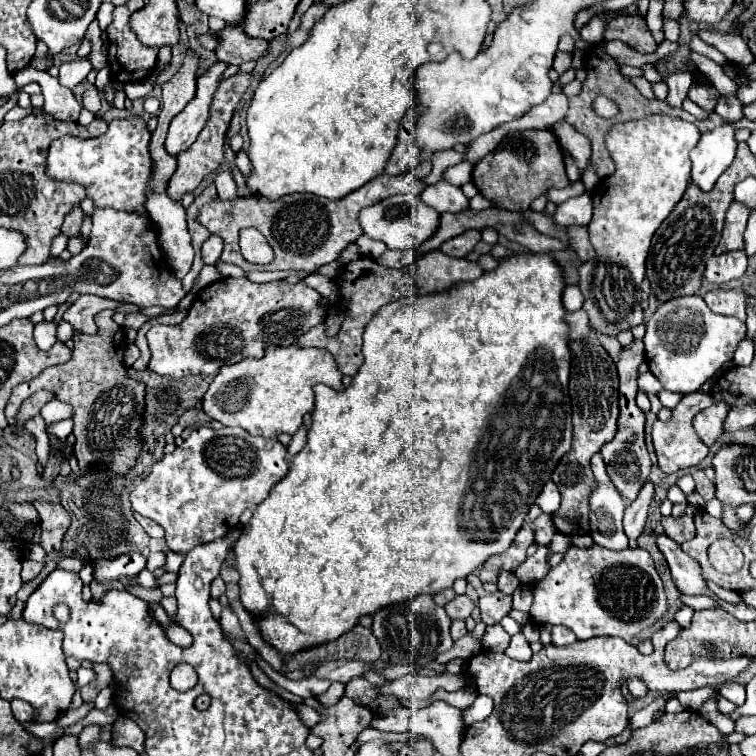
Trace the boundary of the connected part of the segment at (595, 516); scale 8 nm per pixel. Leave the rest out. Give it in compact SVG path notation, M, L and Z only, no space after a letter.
M594 456L594 476L598 488L590 494L590 536L596 544L612 550L628 548L628 538L622 528L622 514L626 502L610 482L602 456Z

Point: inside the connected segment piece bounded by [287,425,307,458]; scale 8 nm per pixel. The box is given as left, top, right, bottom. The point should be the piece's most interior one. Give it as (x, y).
(298, 441)

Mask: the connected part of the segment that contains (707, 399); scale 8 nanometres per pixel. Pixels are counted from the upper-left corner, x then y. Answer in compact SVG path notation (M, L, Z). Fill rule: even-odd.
M713 390L710 394L692 392L692 394L686 394L678 402L678 406L672 410L672 418L668 422L660 422L660 420L654 422L654 428L652 428L652 444L654 444L654 450L656 450L656 456L658 456L658 468L664 474L672 474L672 472L678 472L678 470L696 466L696 464L700 464L706 458L708 446L694 432L692 418L698 414L698 410L708 408L714 402L722 401L730 403L732 399L734 401L734 396L728 393L727 390Z

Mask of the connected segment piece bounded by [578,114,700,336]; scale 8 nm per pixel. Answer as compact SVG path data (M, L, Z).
M646 116L616 124L606 134L606 148L616 164L612 176L602 178L592 190L594 216L588 224L596 256L580 266L584 310L594 330L618 334L642 322L640 284L646 274L646 256L654 232L682 200L690 182L690 150L700 132L694 124L670 116Z

